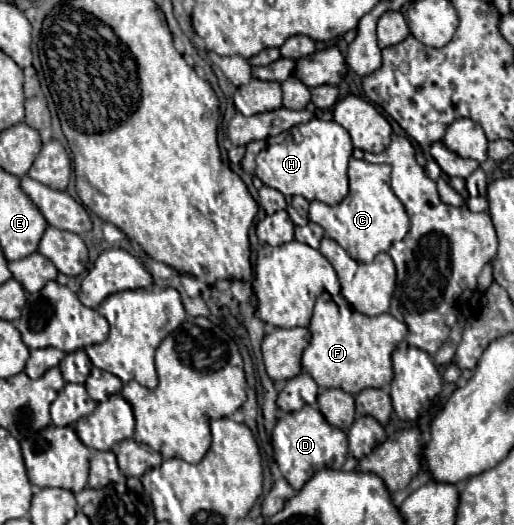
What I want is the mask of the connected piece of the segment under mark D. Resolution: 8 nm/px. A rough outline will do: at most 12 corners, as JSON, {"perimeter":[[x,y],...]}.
{"perimeter":[[315,406],[285,414],[273,458],[301,490],[319,470],[341,470],[347,434]]}

